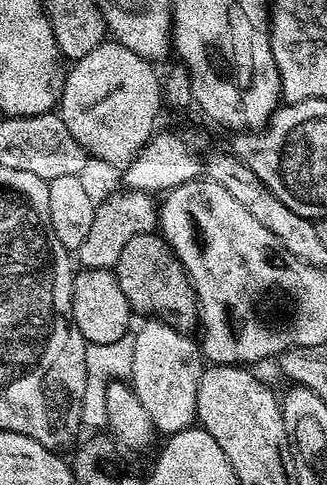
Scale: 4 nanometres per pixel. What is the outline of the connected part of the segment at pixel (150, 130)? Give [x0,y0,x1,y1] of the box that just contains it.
[62,41,164,155]

